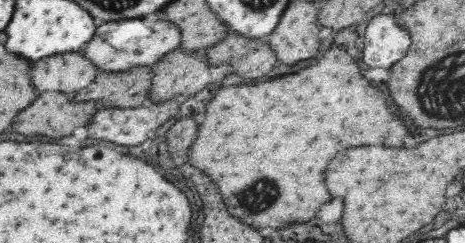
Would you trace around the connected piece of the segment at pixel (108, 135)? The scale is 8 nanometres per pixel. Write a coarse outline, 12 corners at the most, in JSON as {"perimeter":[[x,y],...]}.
{"perimeter":[[181,100],[107,107],[89,139],[135,147],[176,115]]}

